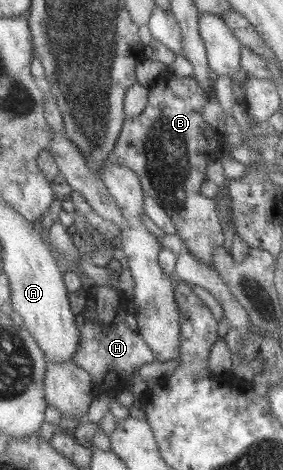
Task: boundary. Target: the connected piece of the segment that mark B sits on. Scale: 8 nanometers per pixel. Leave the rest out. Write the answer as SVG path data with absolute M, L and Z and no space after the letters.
M194 76L176 77L160 80L150 90L150 102L146 110L140 116L127 118L123 132L116 144L116 148L110 154L109 163L120 164L136 172L142 181L144 195L156 198L164 209L169 210L168 215L176 224L177 234L187 245L187 250L197 256L206 264L215 264L215 252L217 248L224 246L224 226L220 222L217 199L204 193L204 185L208 180L208 164L210 160L218 160L224 154L225 142L223 134L212 128L205 120L201 110L208 104L207 94L198 84Z

